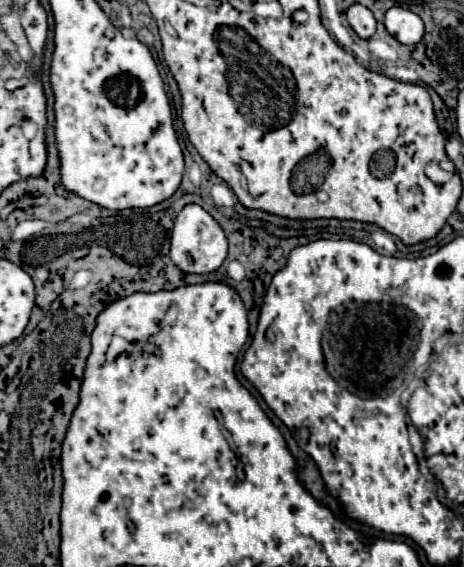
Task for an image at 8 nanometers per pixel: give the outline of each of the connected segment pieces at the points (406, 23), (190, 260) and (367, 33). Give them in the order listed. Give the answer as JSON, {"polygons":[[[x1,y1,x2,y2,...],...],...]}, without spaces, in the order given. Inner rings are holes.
{"polygons":[[[392,7,386,13,384,25,392,37,396,37,404,45,416,45,424,37,424,23,422,19,402,7]],[[186,205,178,213,172,229,170,259,174,261,174,265,184,273,212,273,224,263,226,255,228,255,228,241,222,227,200,205]],[[352,5,346,11,346,15,348,15,350,27,356,31,356,35,360,39,370,39,376,33,376,19,374,19,372,11,368,11,368,7]]]}

